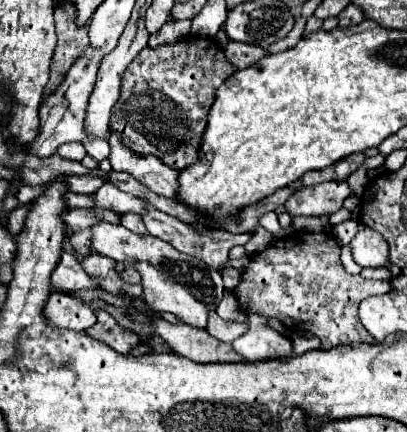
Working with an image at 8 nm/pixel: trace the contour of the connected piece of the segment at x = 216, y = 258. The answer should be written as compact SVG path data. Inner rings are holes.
M145 202L145 212L141 214L141 218L143 218L149 234L153 234L153 236L157 236L157 238L161 238L161 240L165 240L165 242L169 242L173 248L177 248L177 250L181 250L181 252L185 252L185 254L191 254L191 256L203 260L207 266L217 268L217 270L227 262L229 250L231 250L235 244L247 244L249 238L251 238L251 234L231 234L231 232L227 232L227 230L213 230L213 234L201 234L201 236L199 236L189 224L185 224L185 222L181 222L181 220L169 216L169 214L157 210L157 208L151 206L149 202Z

